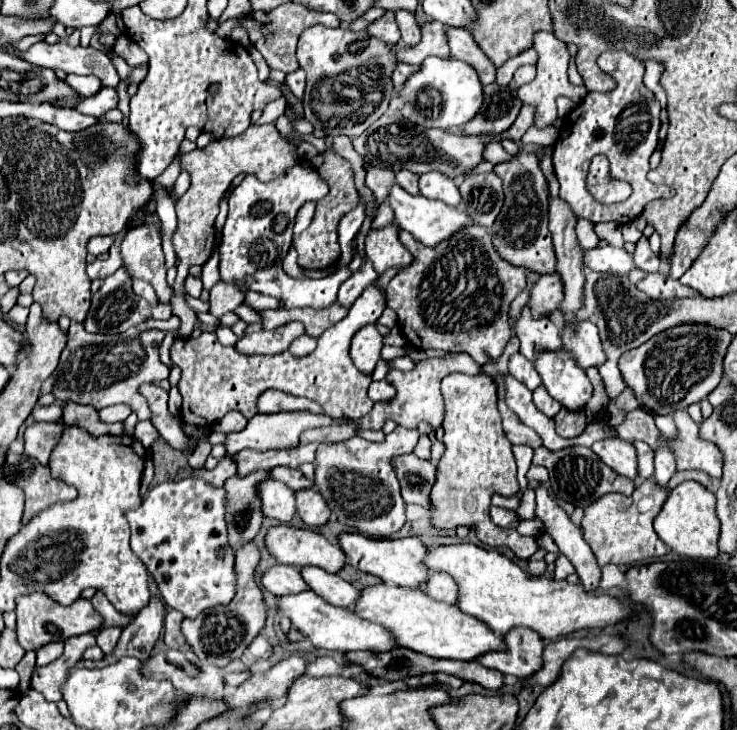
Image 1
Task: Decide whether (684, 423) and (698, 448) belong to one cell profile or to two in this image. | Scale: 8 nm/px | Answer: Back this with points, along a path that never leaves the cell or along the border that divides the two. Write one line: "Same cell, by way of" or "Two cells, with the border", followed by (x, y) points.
Same cell, by way of (689, 436)

